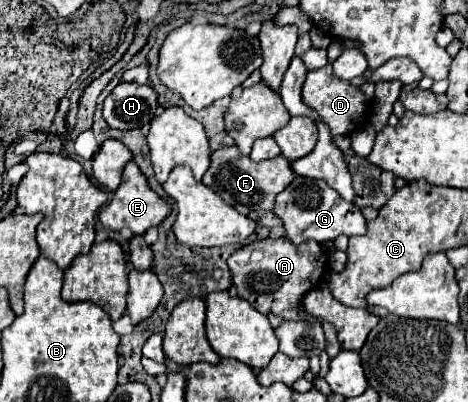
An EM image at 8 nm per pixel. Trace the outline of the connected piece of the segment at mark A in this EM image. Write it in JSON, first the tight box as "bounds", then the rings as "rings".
{"bounds":[228,238,326,320],"rings":[[[286,238],[278,240],[256,240],[240,248],[228,258],[228,268],[232,272],[234,286],[238,290],[238,296],[246,298],[256,310],[262,314],[276,314],[280,318],[294,320],[298,316],[298,304],[302,302],[304,294],[312,290],[322,274],[324,274],[324,264],[326,264],[326,254],[318,242],[306,240],[298,246],[294,246]]]}

